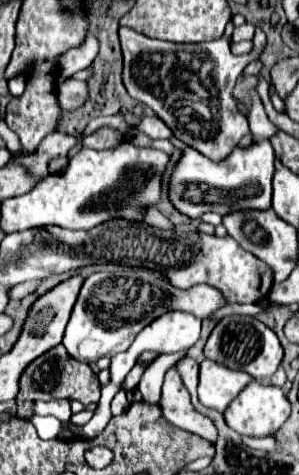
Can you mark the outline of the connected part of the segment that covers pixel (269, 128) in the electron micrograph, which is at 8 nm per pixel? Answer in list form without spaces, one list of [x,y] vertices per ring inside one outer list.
[[[253,91],[251,95],[253,95],[253,107],[251,107],[251,113],[249,113],[251,133],[253,133],[257,139],[269,139],[269,137],[273,137],[279,129],[277,129],[277,127],[267,119],[259,95],[257,95],[255,91]]]

